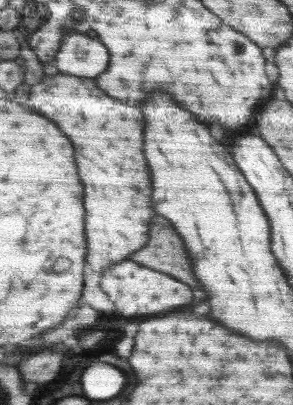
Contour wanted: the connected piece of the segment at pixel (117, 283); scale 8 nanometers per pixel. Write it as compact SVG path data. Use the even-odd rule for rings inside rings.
M124 261L114 264L100 273L100 287L106 293L106 297L115 303L120 315L132 317L132 315L150 315L150 313L162 313L164 309L176 309L192 301L192 287L180 283L178 278L160 270L152 269L147 265L140 265L134 261Z

